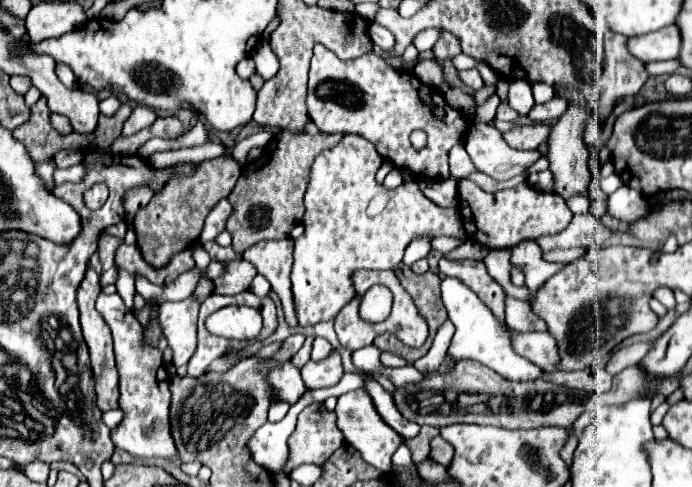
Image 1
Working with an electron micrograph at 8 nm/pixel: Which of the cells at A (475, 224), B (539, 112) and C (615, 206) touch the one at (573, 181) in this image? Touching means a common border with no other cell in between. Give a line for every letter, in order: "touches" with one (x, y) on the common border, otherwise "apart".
A: touches (559, 195)
B: touches (561, 116)
C: apart

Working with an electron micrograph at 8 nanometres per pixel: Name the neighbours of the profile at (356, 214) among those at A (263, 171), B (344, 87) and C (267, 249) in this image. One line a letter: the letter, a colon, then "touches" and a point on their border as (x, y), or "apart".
A: touches (308, 176)
B: touches (368, 141)
C: touches (290, 278)

